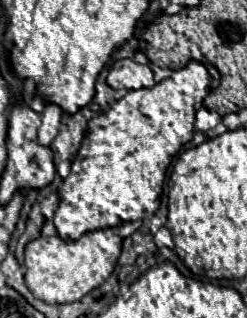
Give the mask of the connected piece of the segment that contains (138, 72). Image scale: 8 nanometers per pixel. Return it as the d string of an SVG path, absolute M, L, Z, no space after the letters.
M119 59L111 65L111 71L107 75L107 85L113 89L143 89L143 87L153 87L153 71L149 65L141 65L133 59Z

